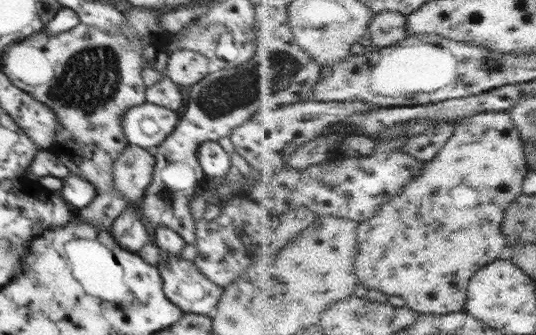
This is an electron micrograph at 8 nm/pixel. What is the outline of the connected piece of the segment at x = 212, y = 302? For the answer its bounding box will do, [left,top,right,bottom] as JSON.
[157,255,224,316]

